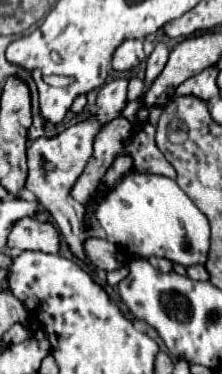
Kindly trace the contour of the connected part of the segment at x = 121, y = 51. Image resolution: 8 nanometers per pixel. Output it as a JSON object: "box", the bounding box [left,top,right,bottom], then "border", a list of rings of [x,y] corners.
{"box":[113,40,145,70],"border":[[[125,40],[113,54],[115,70],[131,70],[145,58],[143,40]]]}

